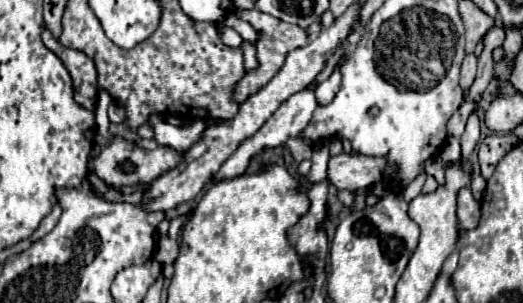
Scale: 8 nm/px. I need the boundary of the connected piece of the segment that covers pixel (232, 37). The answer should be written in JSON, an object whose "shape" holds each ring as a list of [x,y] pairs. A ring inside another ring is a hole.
{"shape":[[[220,27],[220,39],[230,49],[242,49],[242,37],[232,27]]]}

